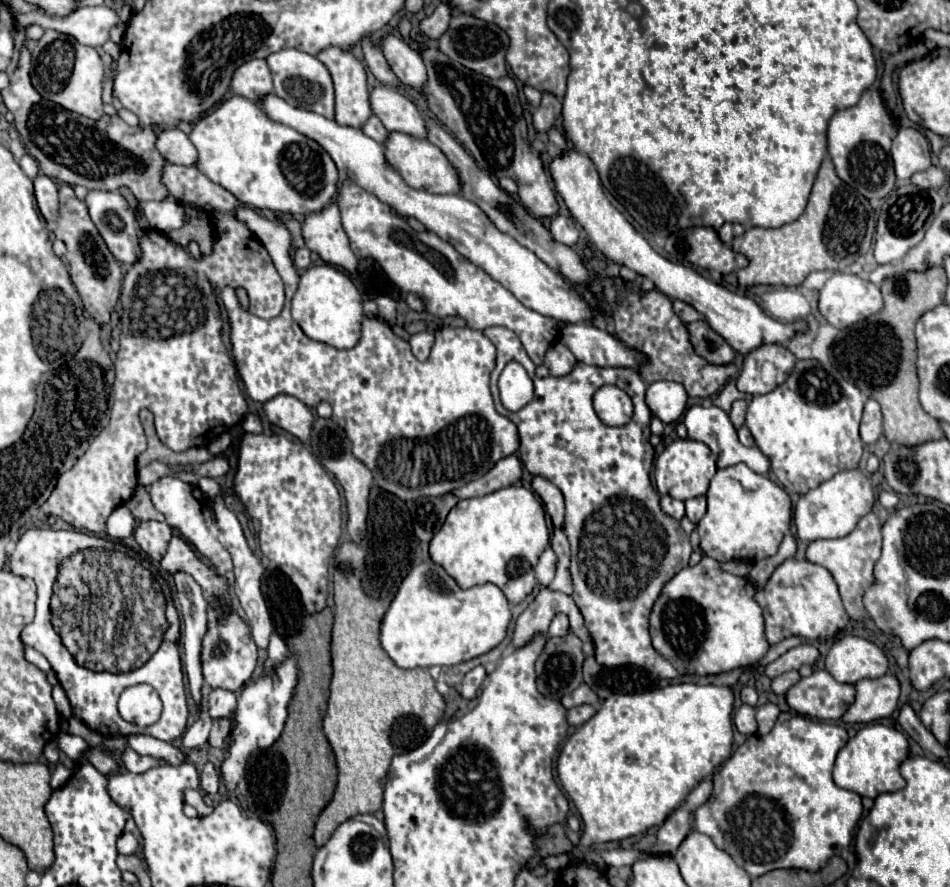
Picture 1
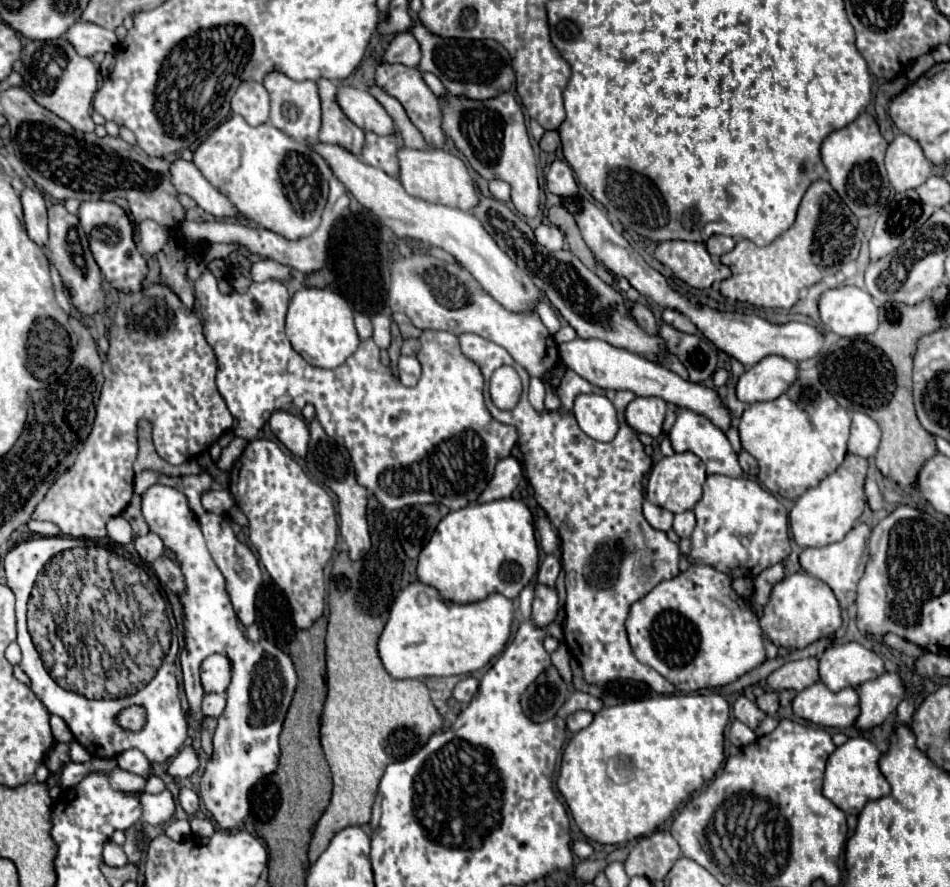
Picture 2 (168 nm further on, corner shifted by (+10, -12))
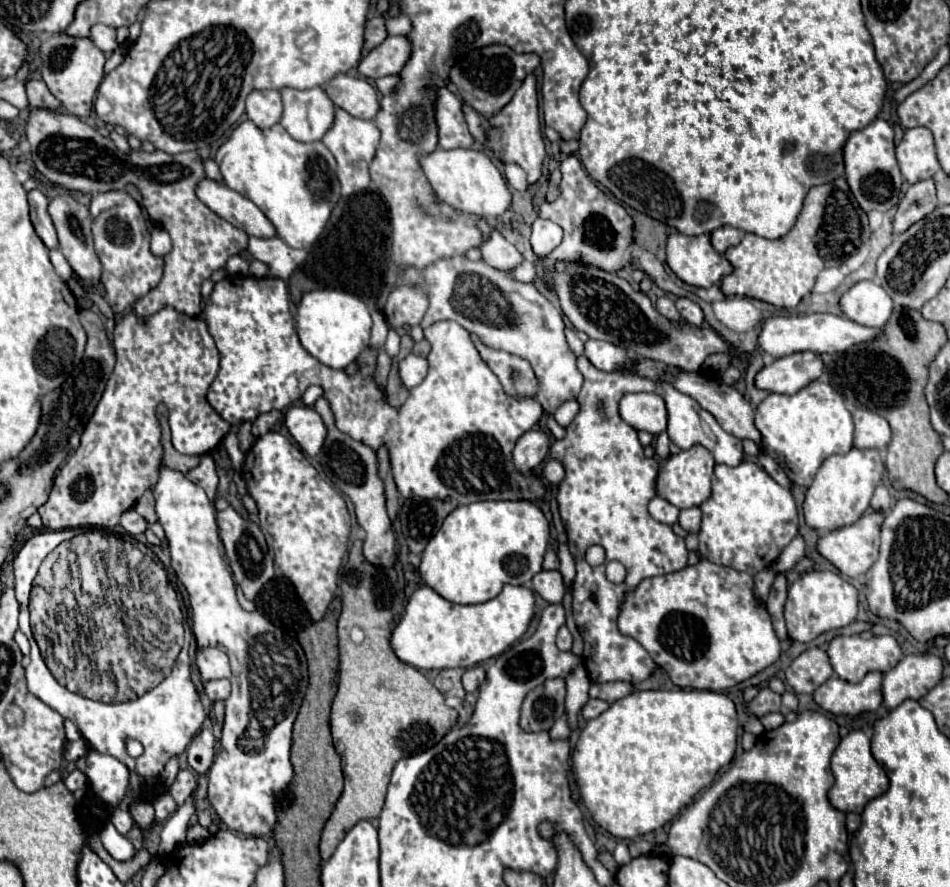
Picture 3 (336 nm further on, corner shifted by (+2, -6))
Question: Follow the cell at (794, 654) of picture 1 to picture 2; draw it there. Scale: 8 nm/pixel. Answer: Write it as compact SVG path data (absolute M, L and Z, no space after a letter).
M816 658L788 662L766 678L768 688L776 692L782 692L782 690L802 692L814 682L818 682L818 660Z

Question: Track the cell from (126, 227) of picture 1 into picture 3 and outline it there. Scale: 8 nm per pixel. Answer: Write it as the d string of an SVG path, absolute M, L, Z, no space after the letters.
M112 190L112 192L106 192L106 194L94 196L90 208L100 208L92 216L92 234L94 234L96 254L98 254L100 262L102 262L102 284L106 288L106 300L108 300L108 304L112 306L112 310L116 314L122 314L140 296L144 296L148 290L158 286L158 282L162 278L162 270L164 270L164 260L150 252L150 232L146 230L142 210L140 210L138 202L132 196L128 196L126 192L120 192L120 190Z

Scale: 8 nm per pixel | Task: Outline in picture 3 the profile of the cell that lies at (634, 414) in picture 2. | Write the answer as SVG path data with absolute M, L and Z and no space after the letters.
M626 394L620 402L620 416L636 430L660 434L666 430L666 402L660 394Z

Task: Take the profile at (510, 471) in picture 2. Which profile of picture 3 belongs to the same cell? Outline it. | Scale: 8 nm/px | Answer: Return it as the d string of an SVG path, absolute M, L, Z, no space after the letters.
M528 430L518 442L512 452L512 462L514 468L520 474L532 472L536 466L544 462L550 450L550 438L542 430Z

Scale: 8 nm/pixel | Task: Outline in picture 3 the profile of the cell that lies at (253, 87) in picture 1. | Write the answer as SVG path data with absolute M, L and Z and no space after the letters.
M252 90L246 98L246 116L258 128L274 126L282 116L282 98L278 90Z

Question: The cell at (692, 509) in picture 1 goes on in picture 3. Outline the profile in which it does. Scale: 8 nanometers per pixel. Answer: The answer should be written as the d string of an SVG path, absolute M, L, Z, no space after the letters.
M686 508L680 512L680 526L686 532L698 532L700 530L700 508Z

